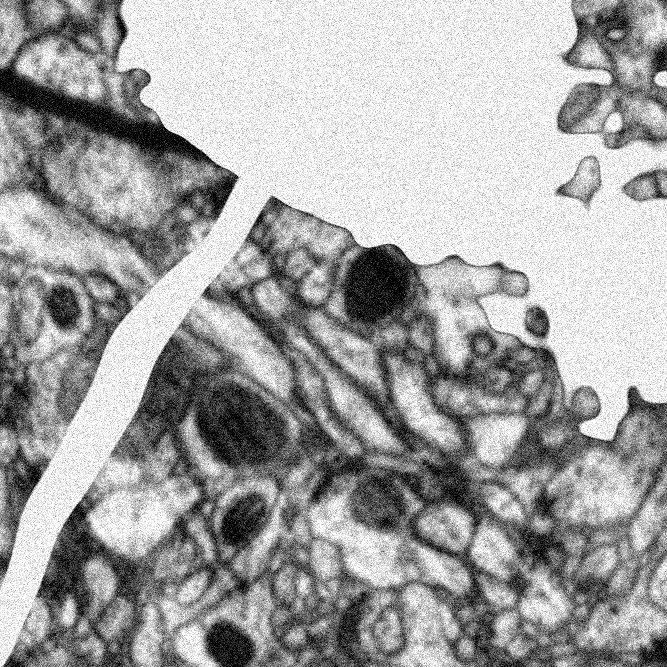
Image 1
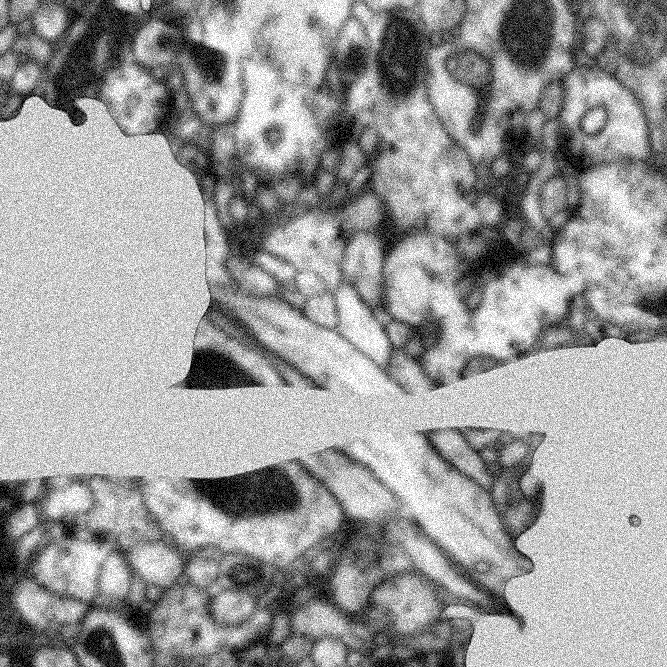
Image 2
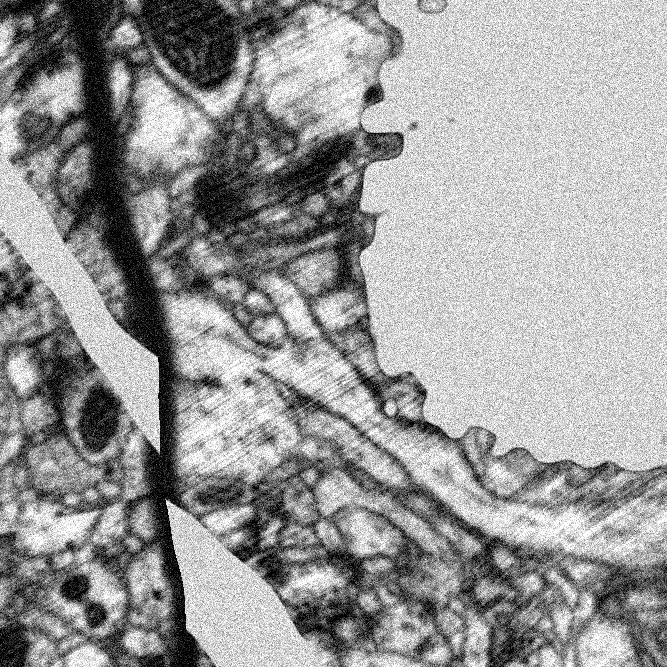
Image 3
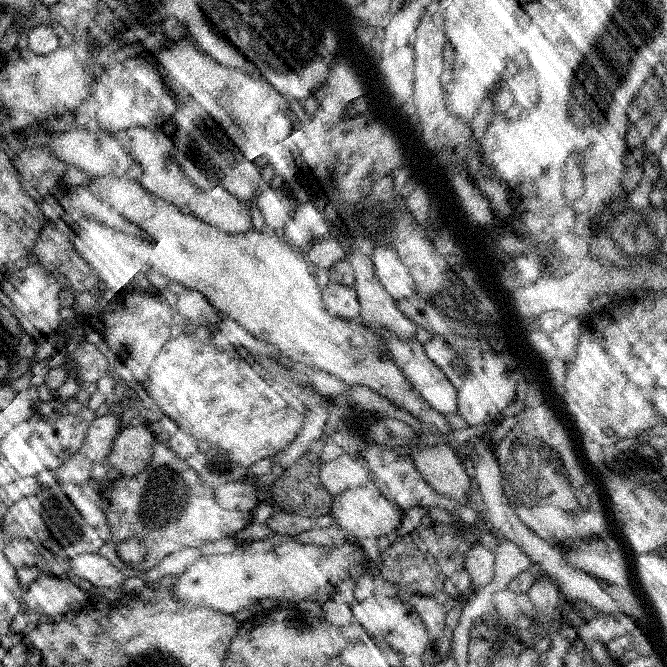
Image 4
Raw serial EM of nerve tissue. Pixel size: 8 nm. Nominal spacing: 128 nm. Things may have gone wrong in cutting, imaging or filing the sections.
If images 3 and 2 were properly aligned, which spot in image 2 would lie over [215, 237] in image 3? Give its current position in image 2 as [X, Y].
[266, 223]

